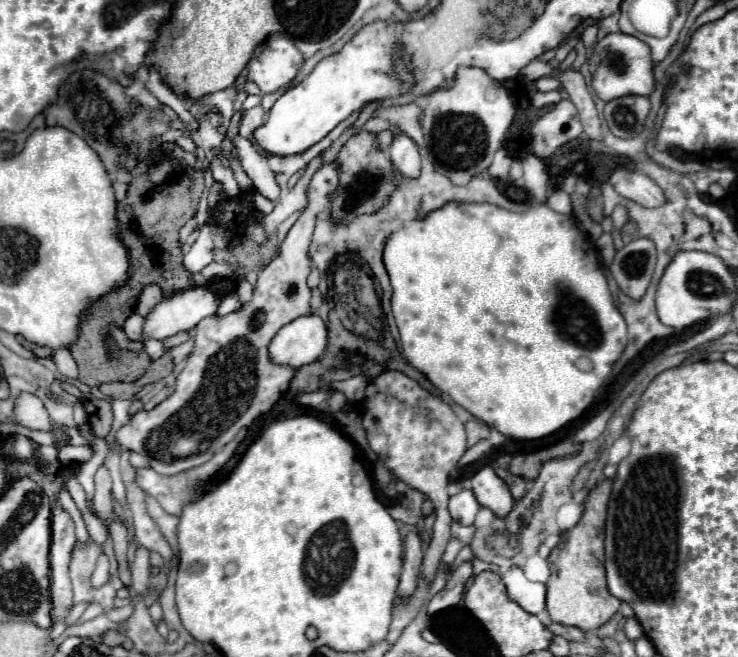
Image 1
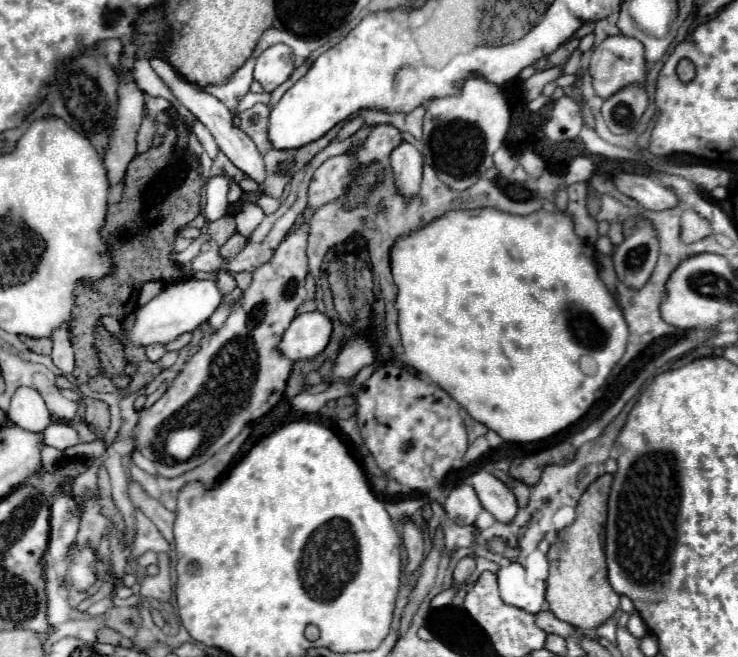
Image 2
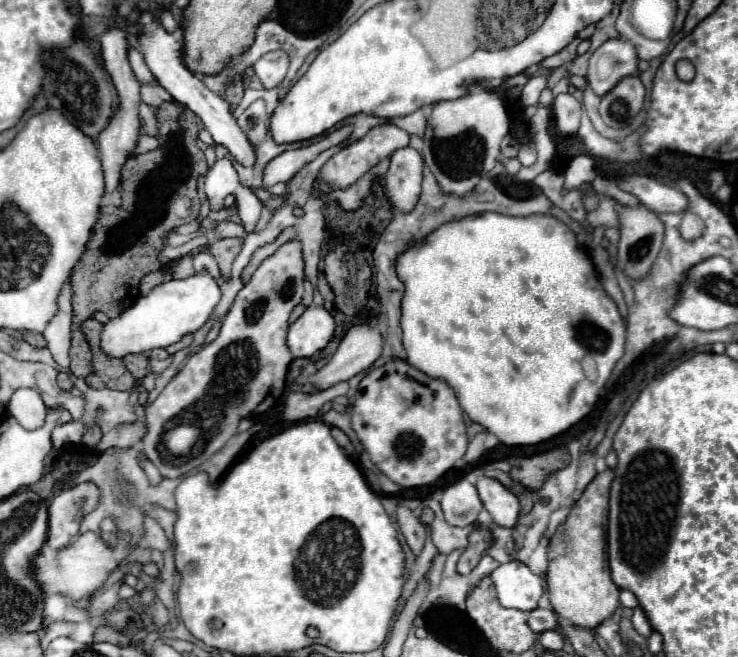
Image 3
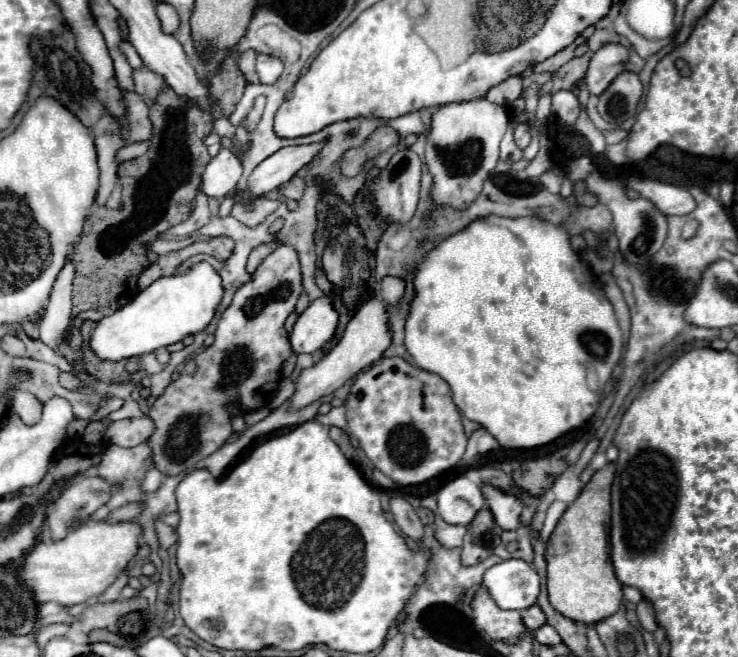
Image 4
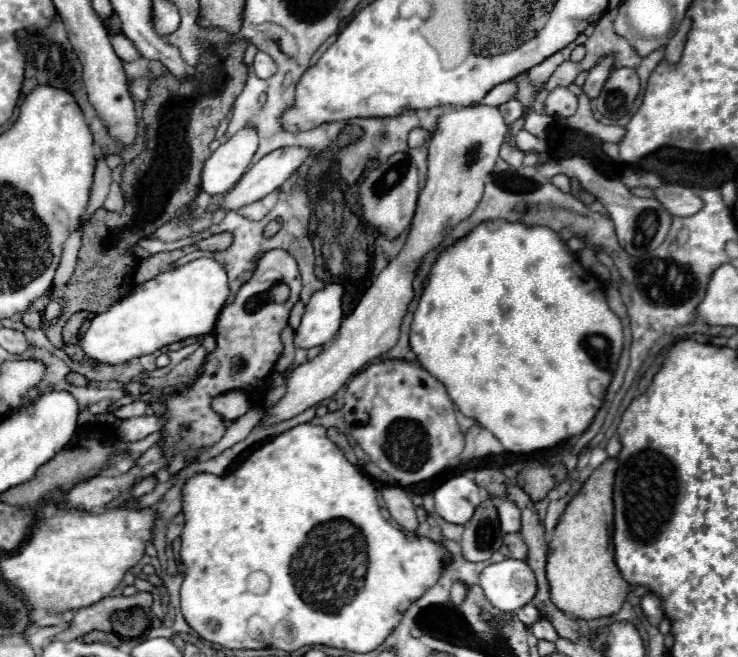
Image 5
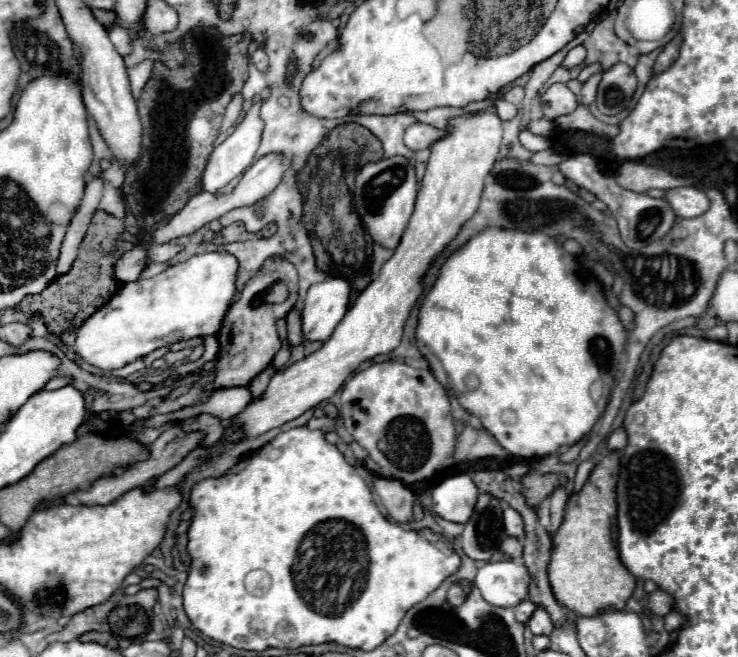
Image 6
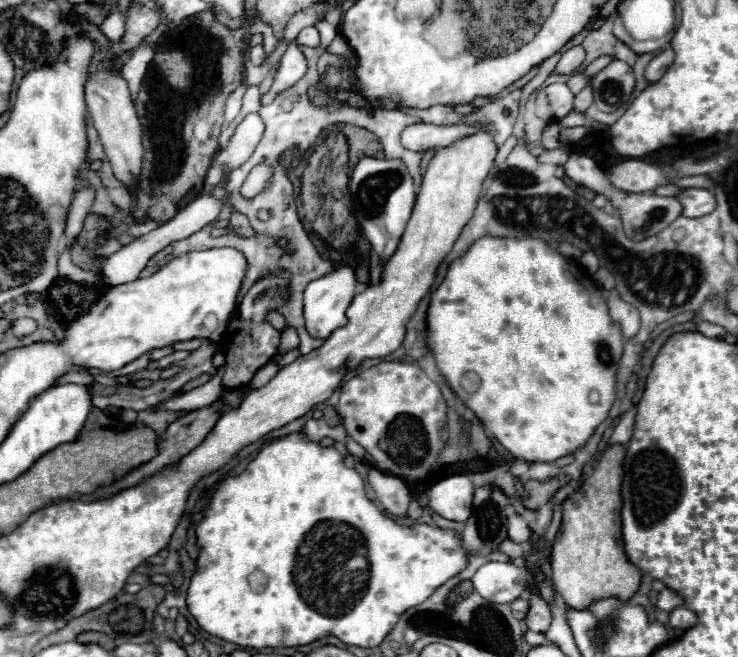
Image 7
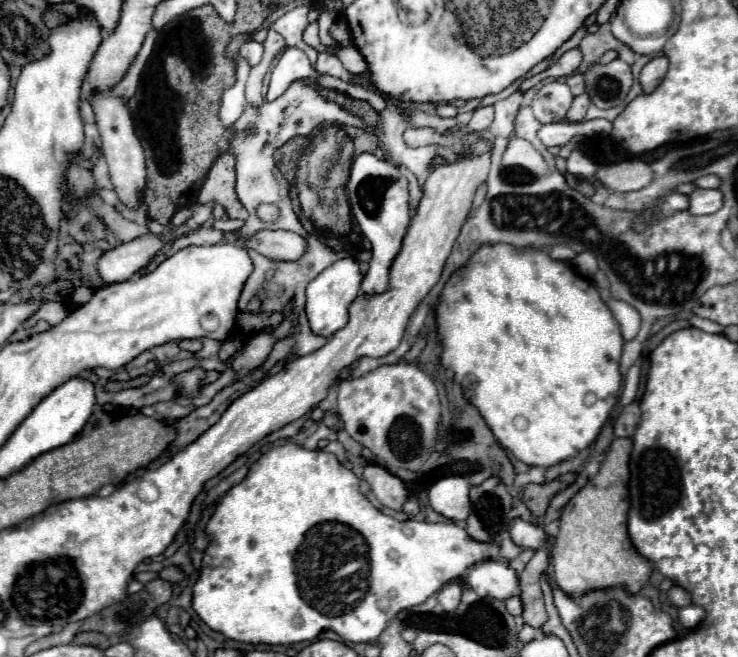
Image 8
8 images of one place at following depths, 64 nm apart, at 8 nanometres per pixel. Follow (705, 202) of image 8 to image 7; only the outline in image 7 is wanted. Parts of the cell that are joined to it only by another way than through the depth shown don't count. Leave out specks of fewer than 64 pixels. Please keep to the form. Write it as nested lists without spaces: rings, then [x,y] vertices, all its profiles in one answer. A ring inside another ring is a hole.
[[[684,188],[680,194],[676,194],[676,198],[682,204],[682,216],[686,218],[704,216],[716,206],[712,192],[704,188]]]

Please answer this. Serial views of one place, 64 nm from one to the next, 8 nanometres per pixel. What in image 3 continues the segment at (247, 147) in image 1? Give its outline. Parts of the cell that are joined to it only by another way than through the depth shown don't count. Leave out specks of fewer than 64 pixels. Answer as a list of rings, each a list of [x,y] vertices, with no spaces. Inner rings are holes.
[[[148,12],[140,16],[140,22],[144,26],[144,32],[140,36],[140,46],[142,46],[140,52],[144,54],[144,60],[146,60],[148,68],[152,70],[152,74],[156,76],[156,80],[172,94],[172,98],[176,102],[180,102],[182,106],[188,106],[204,122],[206,130],[214,138],[214,142],[222,144],[238,164],[254,166],[256,164],[256,148],[252,146],[248,136],[240,130],[240,126],[236,124],[236,118],[232,116],[228,102],[224,102],[220,96],[216,96],[212,90],[208,90],[204,86],[204,82],[184,66],[182,42],[174,34],[168,34],[160,24],[156,24]]]

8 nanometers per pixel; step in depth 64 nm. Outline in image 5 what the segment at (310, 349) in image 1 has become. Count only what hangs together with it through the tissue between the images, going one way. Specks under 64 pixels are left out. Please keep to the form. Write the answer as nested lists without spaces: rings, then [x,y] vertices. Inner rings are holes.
[[[328,284],[312,294],[302,322],[294,332],[296,348],[316,348],[336,336],[342,322],[342,294],[344,288],[340,284]]]

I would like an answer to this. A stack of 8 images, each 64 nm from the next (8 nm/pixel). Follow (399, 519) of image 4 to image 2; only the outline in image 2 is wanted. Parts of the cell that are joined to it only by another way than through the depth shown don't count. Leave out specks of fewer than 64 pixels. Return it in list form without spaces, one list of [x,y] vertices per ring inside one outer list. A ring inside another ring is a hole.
[[[404,520],[404,546],[408,554],[408,562],[404,566],[404,576],[410,578],[422,564],[424,560],[424,542],[422,542],[422,532],[412,520]]]

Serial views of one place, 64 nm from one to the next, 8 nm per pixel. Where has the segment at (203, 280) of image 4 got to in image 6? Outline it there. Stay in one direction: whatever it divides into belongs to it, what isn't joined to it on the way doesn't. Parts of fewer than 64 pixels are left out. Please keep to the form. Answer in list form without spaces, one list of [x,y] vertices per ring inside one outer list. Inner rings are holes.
[[[208,252],[168,266],[154,278],[128,282],[78,328],[74,352],[92,366],[112,370],[178,340],[214,336],[236,292],[236,268],[234,256]]]

